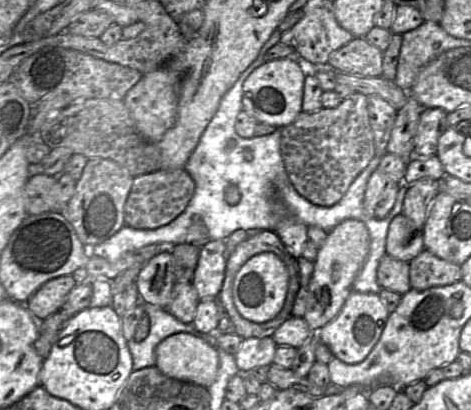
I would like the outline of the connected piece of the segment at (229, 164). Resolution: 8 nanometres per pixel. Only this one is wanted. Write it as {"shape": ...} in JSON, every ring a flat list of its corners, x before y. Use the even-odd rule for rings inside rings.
{"shape":[[277,29,271,34,270,38,260,49,258,57,239,76,235,84,223,96,216,113,212,117,204,132,202,133,196,148,194,149,187,163,185,164,185,171,191,176,195,183,195,191,184,211,169,224,156,229,135,229,124,225,114,235,112,235,104,242,88,248,89,252,92,255,107,259,108,261,116,261,124,253,140,249,144,246,151,244,158,244,160,246,163,246,163,249,169,249,170,247,178,244,188,244,188,242,186,242,186,235,188,233,189,227,193,223,194,216,198,216,205,224,208,230,209,240,225,240,234,231,239,229,262,229,274,231,276,225,282,219,280,215,274,213,271,209,271,199,276,198,277,189,280,198,286,204,287,208,291,211,291,213,294,214,297,218,299,218,307,226,318,226,326,232,329,232,346,219,356,219,364,222,369,232,370,248,367,259,353,282,353,291,359,293,379,294,381,287,377,283,377,268,381,259,386,254,386,239,390,222,396,215,402,213,403,201,405,198,405,194,409,188,409,184,403,181,400,182,400,188,397,194,395,204,385,218,375,219,368,216,364,209,365,189,371,174,378,168,382,158,378,155,375,155,373,159,369,162,369,164,365,167,365,169,353,181,353,183,350,185,343,197,336,204,330,207,318,206,312,204,311,202,300,196,289,179,280,152,281,129,276,129,273,133,268,135,254,136,252,138,243,138,239,136,235,131,235,120,239,112,242,110,243,84,256,68,265,63,266,52,271,47,280,42,281,34,282,32],[246,150,250,150,252,153,252,159,250,161,246,161,244,158,244,152]]}

